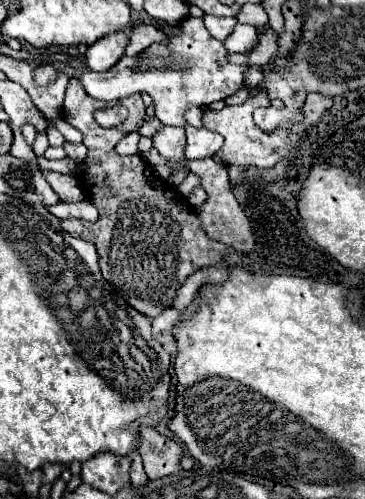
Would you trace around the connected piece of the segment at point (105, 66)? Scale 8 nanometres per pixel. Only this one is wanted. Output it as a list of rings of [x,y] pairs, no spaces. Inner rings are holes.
[[[112,33],[108,37],[102,37],[100,41],[88,47],[84,57],[86,67],[96,73],[106,73],[122,59],[128,41],[130,37],[126,33]]]

